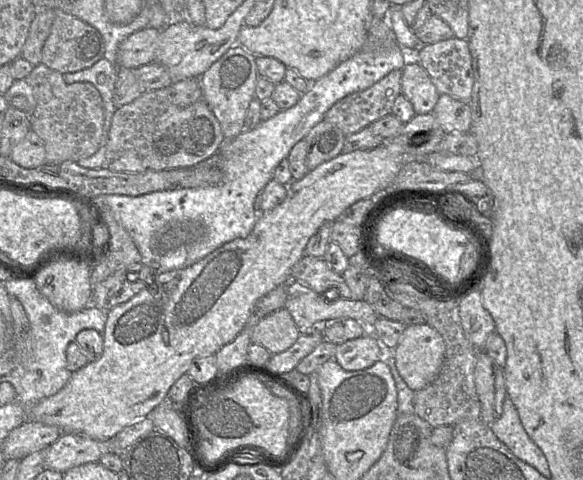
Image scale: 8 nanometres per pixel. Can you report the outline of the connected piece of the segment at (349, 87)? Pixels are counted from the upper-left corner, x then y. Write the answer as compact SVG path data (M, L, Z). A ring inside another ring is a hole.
M392 35L392 44L390 45L382 45L378 47L369 46L368 48L363 48L353 56L351 56L346 61L340 63L338 66L336 66L333 70L328 72L325 76L321 77L315 82L310 83L310 87L307 90L306 93L301 94L299 101L291 108L280 110L275 116L272 118L261 121L260 124L249 131L243 131L241 132L237 137L235 137L232 140L226 140L222 147L219 149L218 153L221 157L221 167L220 170L223 173L223 180L220 184L213 186L213 187L206 187L206 188L172 188L168 190L162 190L162 191L156 191L147 193L140 196L126 196L126 195L107 195L104 197L104 201L109 206L109 208L112 210L116 218L121 222L123 227L126 229L126 231L129 233L131 238L133 239L134 243L136 244L143 263L151 266L153 269L155 269L157 272L165 272L170 271L174 269L181 269L184 267L187 267L189 265L192 265L193 263L201 260L220 246L224 245L227 242L230 242L234 239L238 238L246 238L253 230L256 221L258 219L259 213L254 208L254 202L258 194L261 193L261 191L264 189L264 187L268 184L270 180L273 179L274 171L276 167L279 165L279 163L283 159L287 159L288 155L292 149L292 147L299 142L300 140L304 139L306 135L309 133L309 131L317 125L319 122L324 120L324 115L326 112L339 100L343 99L344 97L364 91L368 88L370 88L372 85L374 85L376 82L381 80L383 77L385 77L387 74L389 74L393 70L402 70L406 63L409 61L409 54L401 48L396 40L394 39Z

